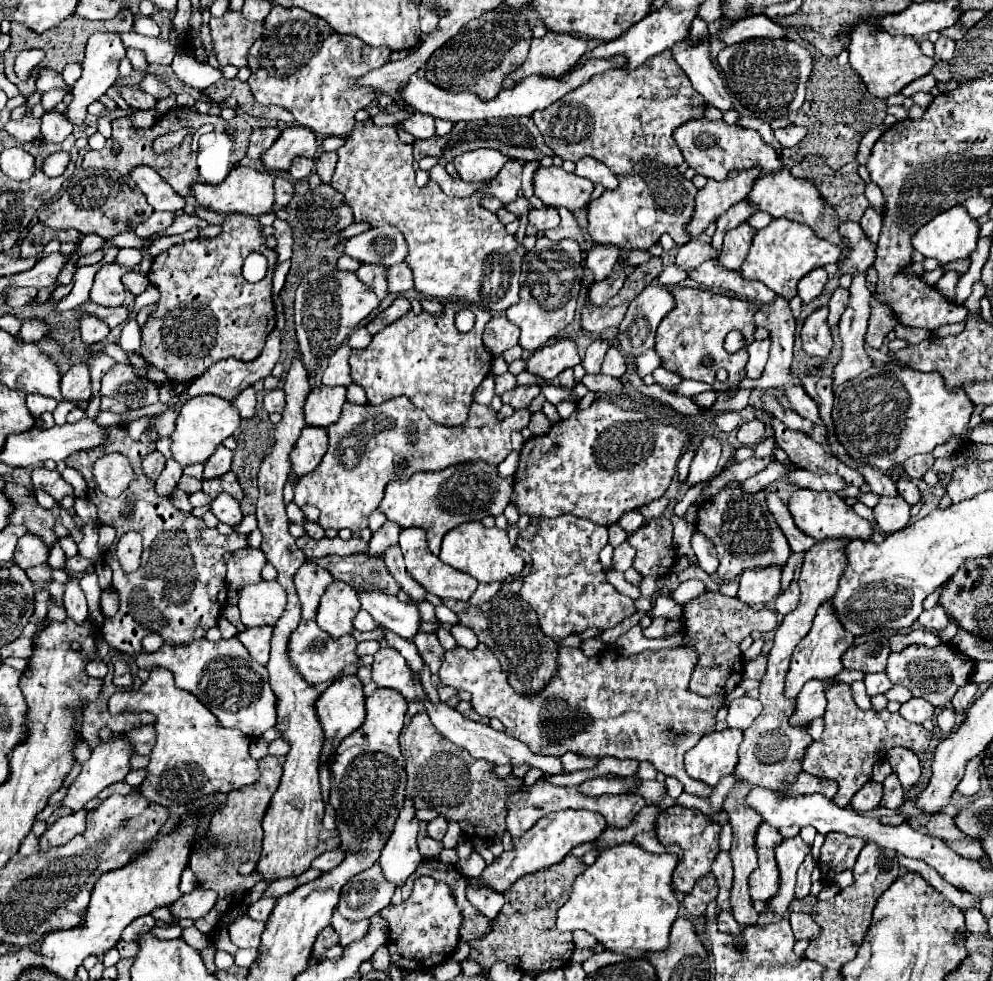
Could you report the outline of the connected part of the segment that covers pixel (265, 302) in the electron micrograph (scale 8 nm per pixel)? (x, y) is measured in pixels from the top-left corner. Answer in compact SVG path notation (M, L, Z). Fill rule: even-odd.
M239 213L225 217L221 235L213 239L183 241L157 255L147 273L147 279L161 293L161 297L157 301L157 309L141 327L141 355L151 365L165 371L171 383L189 383L203 375L219 359L237 357L241 361L253 361L261 353L267 335L275 327L275 307L271 299L271 279L275 265L277 255L273 249L265 247L265 237L259 229L257 217ZM251 251L263 253L269 263L267 275L259 283L249 283L241 275L243 261Z

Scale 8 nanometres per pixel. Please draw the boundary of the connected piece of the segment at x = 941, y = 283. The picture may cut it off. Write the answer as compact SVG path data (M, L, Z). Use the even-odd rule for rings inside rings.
M945 271L945 275L935 283L935 289L949 301L955 301L955 287L959 283L959 277L961 273L959 271Z

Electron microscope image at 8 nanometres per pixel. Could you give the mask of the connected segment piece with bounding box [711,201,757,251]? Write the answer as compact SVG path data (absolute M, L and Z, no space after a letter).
M739 201L737 205L733 205L731 209L727 209L719 219L717 219L717 231L711 239L713 249L721 249L723 245L723 235L727 233L727 229L733 229L737 225L741 225L743 221L747 221L747 217L751 217L757 209L753 209L753 205L749 205L747 201Z

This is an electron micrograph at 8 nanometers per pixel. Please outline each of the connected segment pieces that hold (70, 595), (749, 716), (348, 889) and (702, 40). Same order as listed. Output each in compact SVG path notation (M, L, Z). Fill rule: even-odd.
M69 577L69 581L63 583L63 607L67 615L77 623L83 623L85 617L89 615L89 607L87 607L87 601L79 587L77 577Z
M747 695L735 699L729 703L729 715L727 715L727 725L729 727L737 727L737 729L747 729L757 715L761 713L761 703L759 699L749 699Z
M373 865L371 869L357 873L357 877L351 877L351 881L343 885L337 911L349 921L369 919L383 907L387 907L391 903L391 897L393 885L383 879L381 867Z
M695 17L689 29L689 37L673 45L671 51L673 59L687 73L693 87L705 97L709 105L715 105L721 111L733 109L733 100L729 97L724 79L711 63L709 33L707 23L703 19ZM689 41L693 41L693 45L689 45Z

